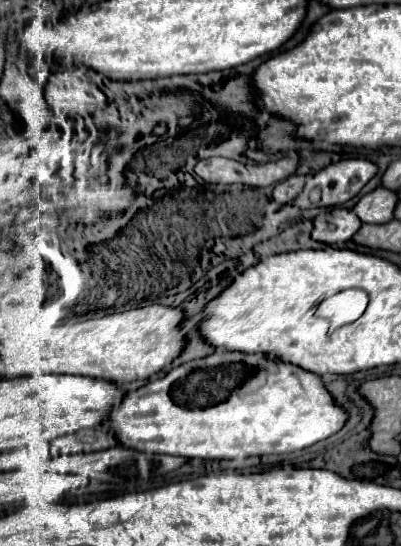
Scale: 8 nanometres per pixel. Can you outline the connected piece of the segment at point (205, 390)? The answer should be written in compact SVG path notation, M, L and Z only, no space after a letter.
M217 349L213 355L183 363L171 369L165 377L129 393L119 409L111 411L105 425L115 433L123 447L145 453L169 453L191 459L245 459L253 455L291 453L311 447L341 431L347 419L349 413L335 403L331 391L325 389L319 375L313 375L293 363L285 363L269 353Z

